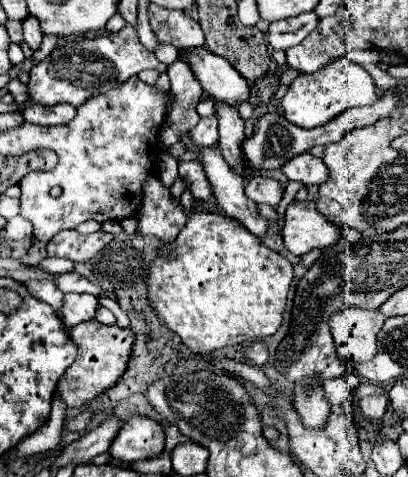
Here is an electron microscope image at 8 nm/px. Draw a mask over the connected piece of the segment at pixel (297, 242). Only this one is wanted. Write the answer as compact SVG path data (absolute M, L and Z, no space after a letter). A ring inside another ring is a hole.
M313 200L291 202L285 212L283 242L293 256L303 256L315 248L329 248L341 240L341 230L327 222L327 218L317 212Z

